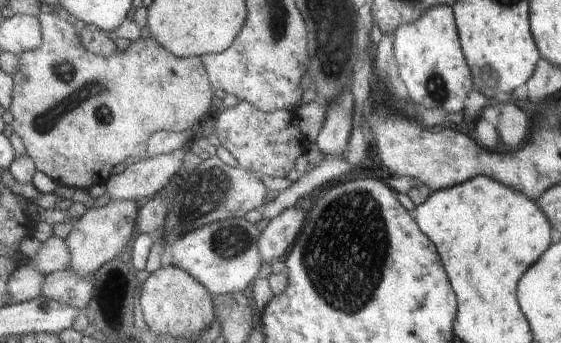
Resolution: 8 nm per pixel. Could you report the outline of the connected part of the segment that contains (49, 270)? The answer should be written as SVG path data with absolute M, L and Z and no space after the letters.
M54 235L43 243L37 256L34 256L30 263L33 261L34 266L49 277L54 272L73 268L72 259L72 250L67 238Z

